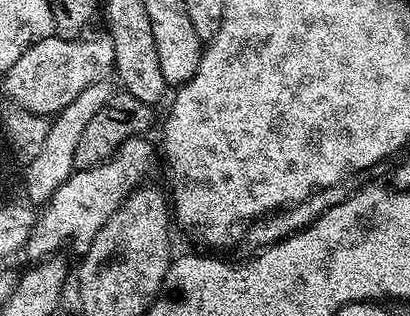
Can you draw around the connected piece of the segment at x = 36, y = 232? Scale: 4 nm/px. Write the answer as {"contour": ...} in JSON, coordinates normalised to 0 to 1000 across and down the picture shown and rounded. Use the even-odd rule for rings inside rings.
{"contour":[[[359,434],[310,440],[246,522],[215,541],[185,538],[129,611],[122,633],[102,646],[76,747],[61,785],[61,807],[76,826],[98,826],[144,801],[166,769],[185,801],[217,788],[227,750],[285,674],[300,630],[317,604],[351,576],[359,538],[378,503],[378,478]],[[105,668],[105,671],[102,671]]]}

